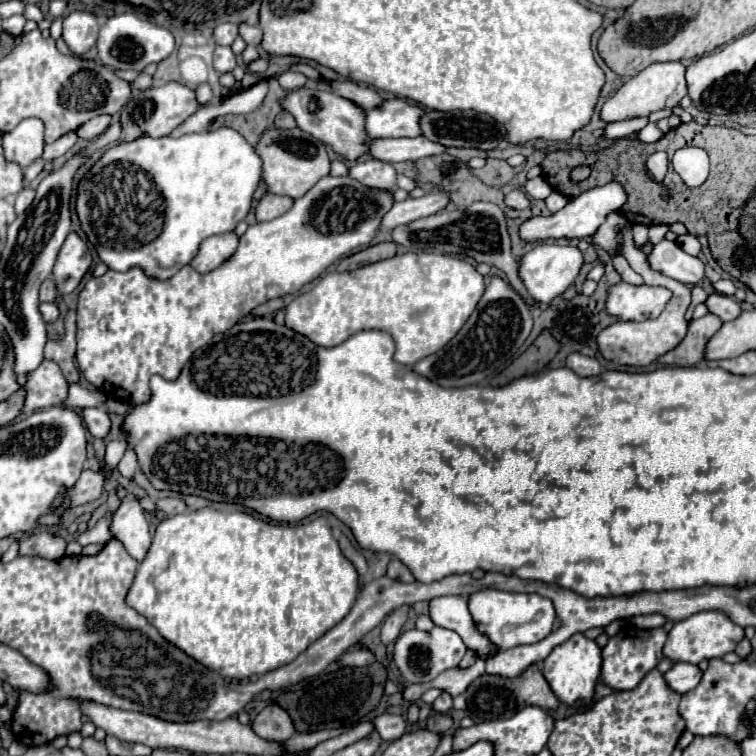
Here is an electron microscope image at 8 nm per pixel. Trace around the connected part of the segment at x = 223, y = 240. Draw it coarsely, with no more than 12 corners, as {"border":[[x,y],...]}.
{"border":[[236,233],[208,237],[190,265],[200,273],[216,269],[234,253]]}

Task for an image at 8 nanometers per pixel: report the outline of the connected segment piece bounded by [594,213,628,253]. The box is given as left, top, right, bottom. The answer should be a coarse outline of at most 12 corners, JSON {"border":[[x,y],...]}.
{"border":[[610,213],[594,235],[594,243],[618,253],[618,231],[628,221]]}

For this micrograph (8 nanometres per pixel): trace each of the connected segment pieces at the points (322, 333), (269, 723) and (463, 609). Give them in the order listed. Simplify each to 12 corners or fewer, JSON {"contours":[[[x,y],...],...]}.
{"contours":[[[444,253],[330,271],[286,307],[320,347],[364,329],[402,365],[440,351],[484,293]],[[268,703],[252,723],[252,729],[274,741],[294,735],[286,709]],[[434,597],[434,625],[456,631],[486,659],[496,653],[474,629],[464,597]]]}

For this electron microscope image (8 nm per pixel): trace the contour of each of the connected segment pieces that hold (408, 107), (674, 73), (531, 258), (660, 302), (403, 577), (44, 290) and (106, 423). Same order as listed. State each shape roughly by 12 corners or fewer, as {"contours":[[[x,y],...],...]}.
{"contours":[[[386,99],[366,113],[374,139],[418,137],[420,105]],[[654,63],[600,109],[604,123],[672,109],[686,95],[682,63]],[[536,245],[518,277],[536,303],[552,303],[578,277],[574,245]],[[610,287],[606,307],[622,321],[664,311],[666,287]],[[400,559],[390,561],[386,575],[404,583],[414,581]],[[48,277],[40,285],[40,301],[54,301],[56,285]],[[104,407],[82,409],[88,431],[104,437],[110,431],[110,419]]]}

